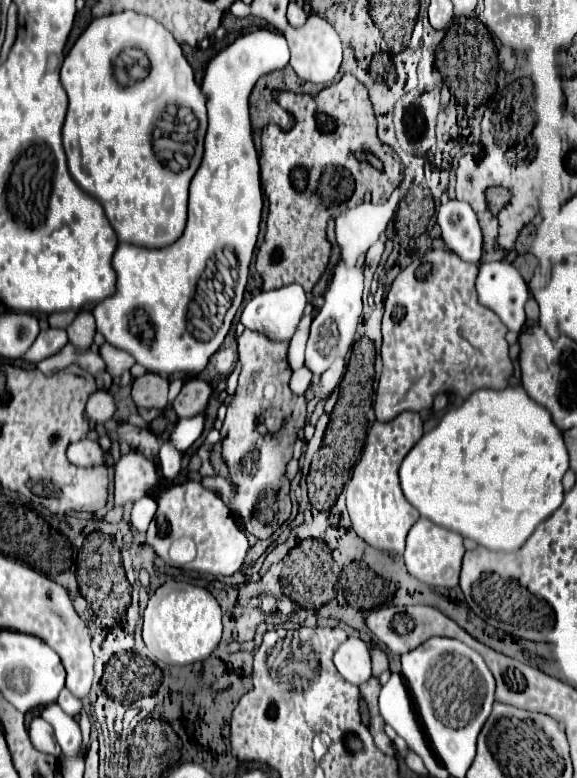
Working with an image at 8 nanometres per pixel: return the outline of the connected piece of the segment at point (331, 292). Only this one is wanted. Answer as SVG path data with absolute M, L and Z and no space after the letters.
M339 262L335 266L333 278L325 292L325 304L311 322L311 334L307 340L305 366L315 376L319 376L319 372L327 370L337 356L345 356L349 352L349 346L355 340L355 330L357 330L361 312L363 312L361 296L363 296L363 268L361 266L347 268L343 262Z

